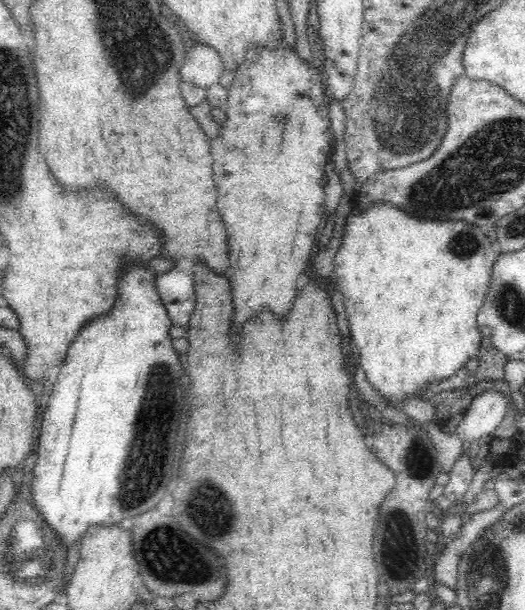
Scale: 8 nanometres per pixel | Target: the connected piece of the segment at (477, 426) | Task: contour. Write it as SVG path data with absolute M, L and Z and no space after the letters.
M498 391L476 395L456 428L457 436L469 444L484 436L492 436L507 412L507 401Z

